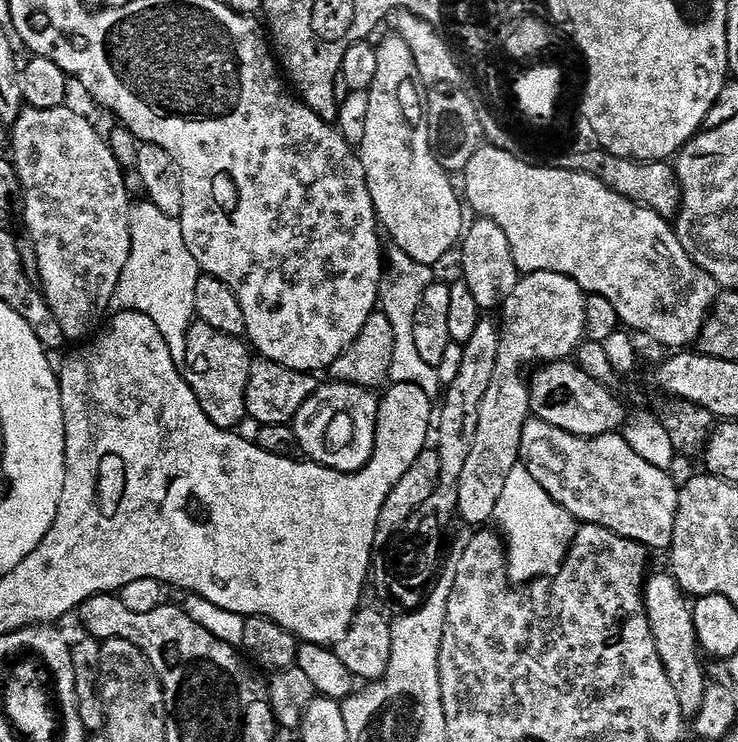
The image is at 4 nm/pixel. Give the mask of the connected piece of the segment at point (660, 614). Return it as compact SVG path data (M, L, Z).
M664 572L647 577L644 585L644 609L654 634L654 642L658 646L658 656L664 663L670 686L674 686L674 694L678 694L680 713L685 718L693 718L702 709L703 694L710 684L707 679L704 680L704 668L700 665L702 653L700 645L696 643L692 604L675 576Z

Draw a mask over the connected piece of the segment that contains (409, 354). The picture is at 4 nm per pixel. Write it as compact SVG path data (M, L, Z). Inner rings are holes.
M391 247L388 253L388 279L380 287L380 310L386 314L394 331L394 358L388 371L389 381L397 384L416 385L425 390L428 397L437 399L444 385L438 378L436 368L422 362L414 341L414 316L424 295L424 291L434 282L433 267L426 266L402 251Z

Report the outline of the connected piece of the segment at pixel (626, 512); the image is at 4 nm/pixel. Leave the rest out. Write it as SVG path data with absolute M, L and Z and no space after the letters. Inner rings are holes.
M530 418L522 430L520 463L526 466L526 470L530 470L531 476L538 481L538 486L542 486L542 490L546 490L546 494L550 494L550 498L554 498L554 502L558 502L558 506L565 508L580 524L597 524L603 528L609 528L614 534L618 534L627 540L633 540L634 542L643 544L644 547L649 550L655 550L655 548L664 548L664 550L671 549L672 539L674 538L674 522L678 518L680 488L678 484L675 484L675 482L668 477L669 473L665 471L665 469L659 468L658 466L650 466L650 462L646 462L646 458L634 454L634 446L630 446L630 442L624 435L607 432L601 436L575 436L566 430L558 430L558 426L550 426L550 422L542 422L541 420Z

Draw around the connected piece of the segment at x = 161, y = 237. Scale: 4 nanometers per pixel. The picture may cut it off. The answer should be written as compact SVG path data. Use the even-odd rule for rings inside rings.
M147 199L130 208L130 234L132 249L126 258L126 270L122 270L118 304L123 311L146 314L166 338L170 354L178 365L186 364L186 338L190 326L196 320L194 290L202 275L194 254L186 250L186 238L182 238L182 226L177 217L162 214L158 206Z

